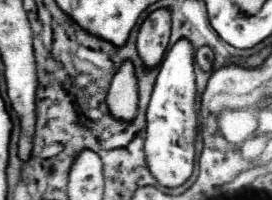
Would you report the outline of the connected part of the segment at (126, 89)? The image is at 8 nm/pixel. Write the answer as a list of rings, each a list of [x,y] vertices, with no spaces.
[[[124,61],[124,65],[116,71],[106,97],[106,105],[110,109],[110,115],[118,121],[130,123],[136,117],[138,89],[136,89],[134,67],[130,61]]]

